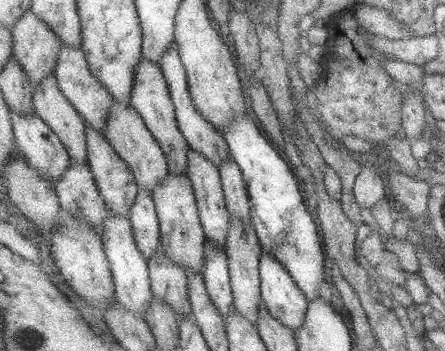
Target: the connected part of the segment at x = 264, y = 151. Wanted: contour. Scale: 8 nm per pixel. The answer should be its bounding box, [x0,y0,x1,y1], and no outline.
[224,114,326,302]

